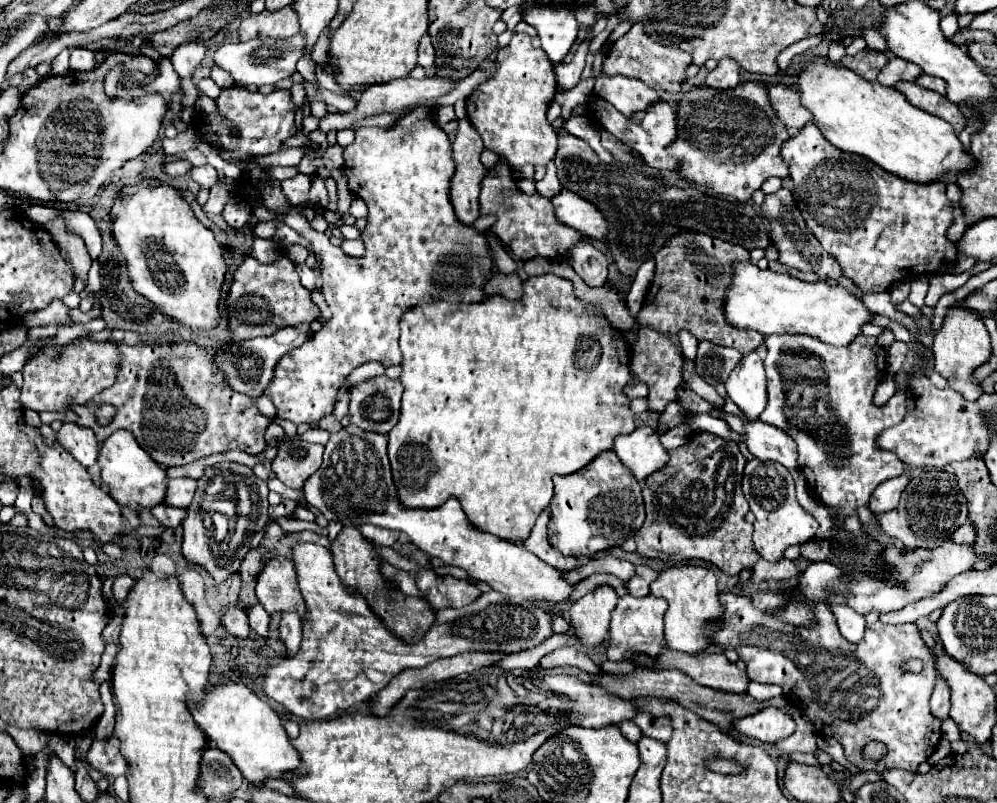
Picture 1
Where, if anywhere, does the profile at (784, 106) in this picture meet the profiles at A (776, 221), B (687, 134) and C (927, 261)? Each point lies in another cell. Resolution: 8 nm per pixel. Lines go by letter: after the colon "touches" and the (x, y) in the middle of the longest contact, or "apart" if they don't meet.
A: apart
B: touches (774, 112)
C: touches (802, 128)

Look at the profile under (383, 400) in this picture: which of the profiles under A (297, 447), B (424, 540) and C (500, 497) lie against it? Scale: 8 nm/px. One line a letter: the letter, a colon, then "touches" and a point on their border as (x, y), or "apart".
A: apart
B: touches (367, 430)
C: touches (400, 406)

